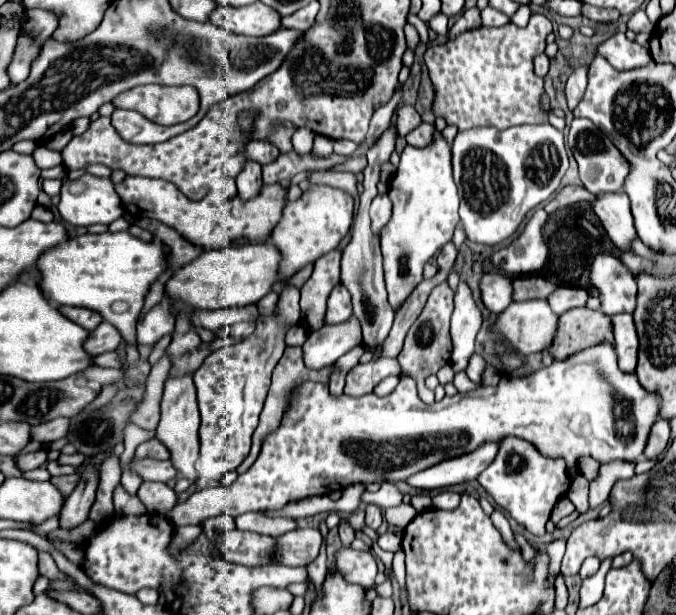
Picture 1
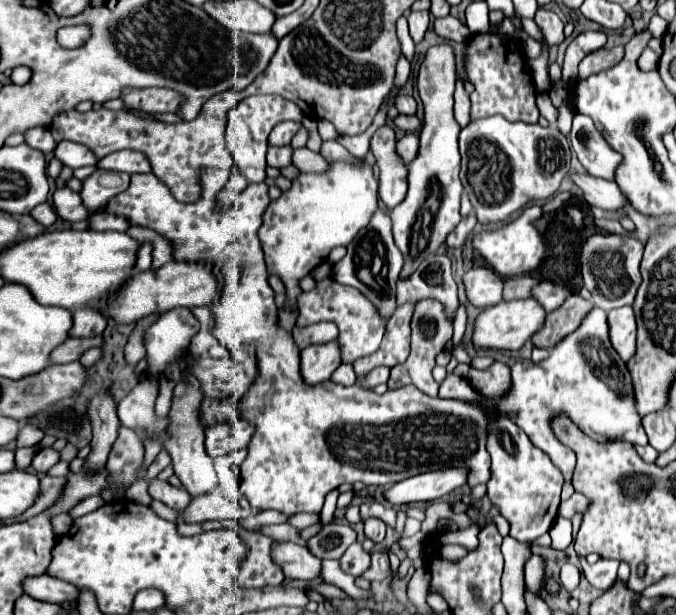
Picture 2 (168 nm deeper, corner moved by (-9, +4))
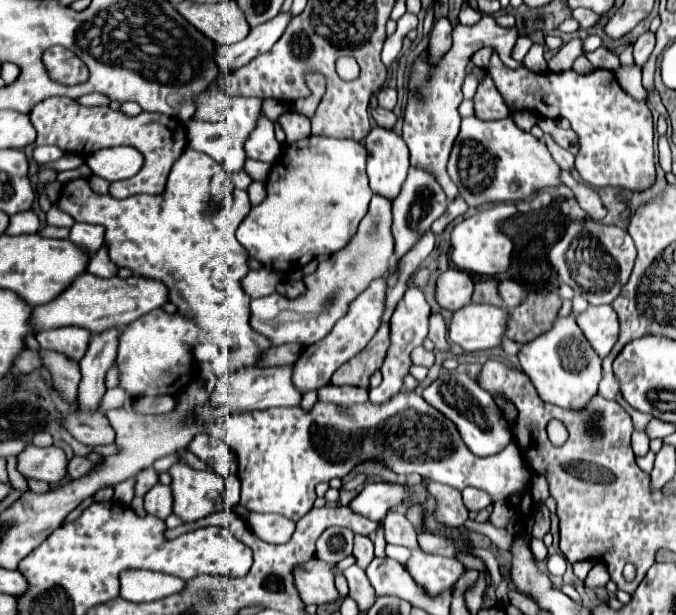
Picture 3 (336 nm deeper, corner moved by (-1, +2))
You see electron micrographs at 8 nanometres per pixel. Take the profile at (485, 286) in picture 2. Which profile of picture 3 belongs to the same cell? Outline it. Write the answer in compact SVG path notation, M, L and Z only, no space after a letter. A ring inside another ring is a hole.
M449 268L443 274L439 274L435 286L435 300L441 308L455 312L471 302L471 294L473 294L473 280L469 278L467 272L459 268Z

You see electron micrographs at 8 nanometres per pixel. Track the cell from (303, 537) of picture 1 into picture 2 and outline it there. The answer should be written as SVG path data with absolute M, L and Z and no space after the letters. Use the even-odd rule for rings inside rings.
M331 522L325 524L319 534L311 536L311 540L307 540L307 548L313 556L319 556L319 560L341 558L355 538L357 534L347 522Z

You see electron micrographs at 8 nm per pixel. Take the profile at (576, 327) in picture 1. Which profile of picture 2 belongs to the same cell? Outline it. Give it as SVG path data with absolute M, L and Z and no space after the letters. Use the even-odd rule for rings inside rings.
M579 294L569 296L561 308L547 314L543 328L531 338L533 344L537 348L553 348L559 344L559 340L563 340L563 336L569 336L575 332L575 328L579 328L583 316L587 316L587 310L591 310L591 306L593 304Z

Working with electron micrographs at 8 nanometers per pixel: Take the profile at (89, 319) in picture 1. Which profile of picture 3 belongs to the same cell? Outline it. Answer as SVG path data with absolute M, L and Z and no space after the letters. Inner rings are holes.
M65 326L65 328L57 328L57 330L37 332L35 338L43 350L55 350L55 352L79 362L83 358L83 354L87 352L91 332L83 330L79 326Z

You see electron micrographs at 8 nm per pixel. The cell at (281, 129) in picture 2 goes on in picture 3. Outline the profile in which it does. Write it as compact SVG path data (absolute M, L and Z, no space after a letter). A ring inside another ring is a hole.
M289 110L289 112L281 114L279 122L287 134L289 144L297 142L301 138L307 138L307 134L311 134L311 120L297 110Z

